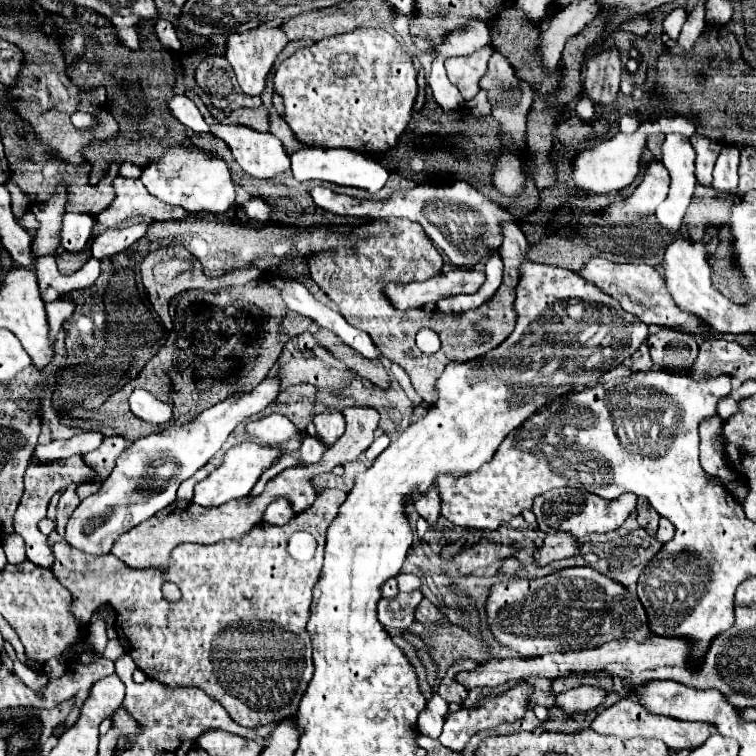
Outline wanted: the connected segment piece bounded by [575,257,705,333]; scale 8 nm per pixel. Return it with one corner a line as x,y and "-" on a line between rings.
589,257
589,261
575,273
579,277
585,277
585,281
597,285
603,293
615,297
627,313
633,313
635,317
639,317
647,325
683,327
687,333
703,333
705,331
705,325
697,323
697,319
691,313
681,311
675,305
673,297
669,295
669,291
665,287
665,279
657,267
651,267
651,265
617,265
617,263
611,263
603,257

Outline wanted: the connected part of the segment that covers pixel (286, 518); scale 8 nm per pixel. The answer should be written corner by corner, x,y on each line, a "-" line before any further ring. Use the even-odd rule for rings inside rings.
275,499
273,503
269,503
269,507
265,509
263,521
271,523
271,525
287,525
293,519
293,505
287,499

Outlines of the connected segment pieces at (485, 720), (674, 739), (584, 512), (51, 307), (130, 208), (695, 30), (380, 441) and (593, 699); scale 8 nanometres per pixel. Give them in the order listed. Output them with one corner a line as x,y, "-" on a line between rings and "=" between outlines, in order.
519,681
515,687
499,693
499,695
481,695
475,707
461,707
461,711
447,715
445,725
443,725
443,733
439,737
439,741
453,749
453,751
463,751
463,747
469,743
469,739
479,733
479,731
487,731
487,729
495,729
503,723
515,723
517,719
521,719
525,715
525,711
529,709
529,701
533,695
533,687
525,681
=
634,697
622,698
611,705
609,709
601,711
591,727
597,733
603,735
615,735
621,739
633,739
633,737
653,737
653,739
661,739
667,747
671,747
673,751
685,751
685,749
693,749
699,747
701,743
705,743
711,737
711,729
715,729
715,725
707,725
707,723
699,723
699,721
677,721
673,717
665,717
665,715
653,715
649,713
=
553,489
541,497
535,497
533,501
533,513
537,517
537,523
541,529
555,527
561,531
569,531
571,535
581,541
587,533
605,533
613,531
623,525
623,521
629,517
629,513
635,509
637,497
633,493
621,493
615,501
603,499
593,493
583,493
579,489
=
61,299
53,301
53,303
45,303
45,313
47,313
47,319
49,319
49,341
53,343
57,331
61,329
61,323
71,317
73,303
61,301
=
117,175
113,179
113,189
117,191
117,197
113,199
113,203
103,213
97,215
97,223
107,227
107,229
117,227
123,219
133,217
133,215
147,215
147,217
153,217
157,221
187,219
189,217
189,213
185,209
173,207
169,203
155,199
145,189
141,179
=
699,3
693,13
687,17
683,29
681,29
681,35
675,39
675,45
679,45
683,51
691,51
697,43
697,37
701,33
705,25
705,3
=
383,433
383,435
379,435
371,445
369,445
369,449
365,451
365,457
369,457
369,461
373,461
375,457
379,457
379,453
385,449
385,447
389,447
389,443
391,443
391,437
389,437
389,433
=
577,687
577,689
559,693
555,697
555,707
559,707
565,715
585,713
585,711
597,709
603,703
605,695
607,693
599,687

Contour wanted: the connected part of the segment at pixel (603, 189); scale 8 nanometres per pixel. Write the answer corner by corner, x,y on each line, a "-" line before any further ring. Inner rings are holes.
659,116
653,121
643,123
635,134
623,135
617,133
613,137
601,139
597,145
593,145
591,149
583,149
579,151
573,159
571,159
571,175
573,175
573,183
575,189
579,191
593,191
593,193
611,193
611,191
619,191
623,187
627,187
635,175
639,173
639,159
641,159
641,151
645,147
645,139
647,135
651,135
653,131
668,134
678,131
682,135
690,138
696,133
696,125
693,121
683,117

